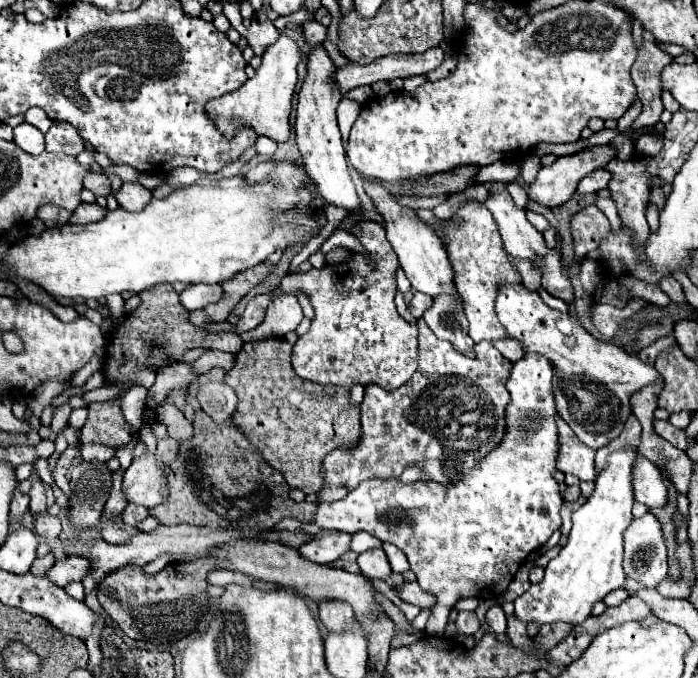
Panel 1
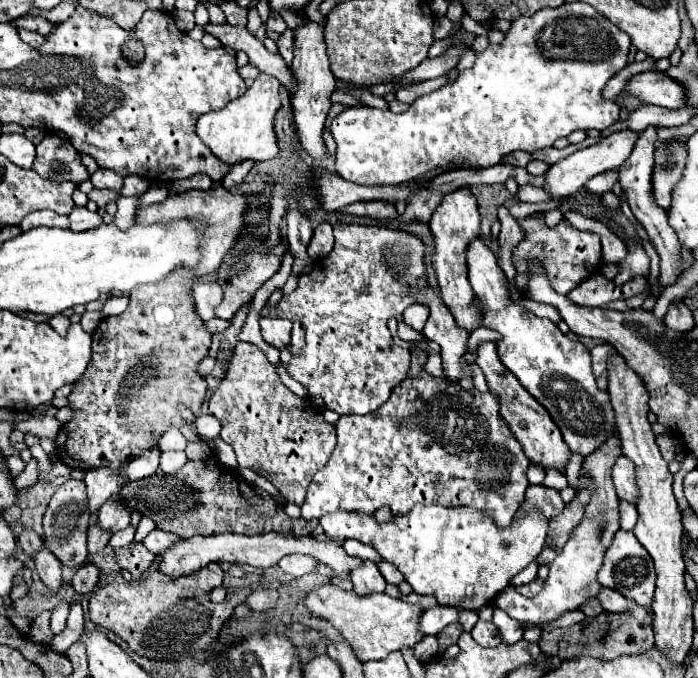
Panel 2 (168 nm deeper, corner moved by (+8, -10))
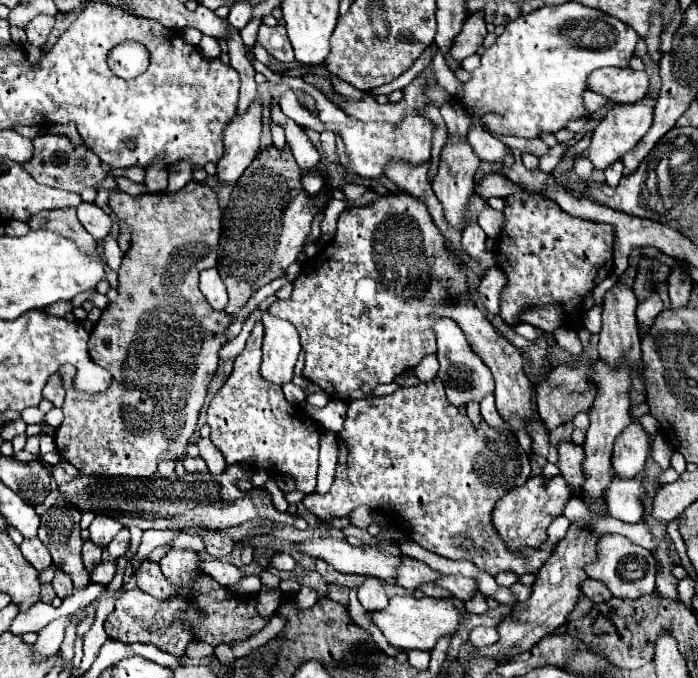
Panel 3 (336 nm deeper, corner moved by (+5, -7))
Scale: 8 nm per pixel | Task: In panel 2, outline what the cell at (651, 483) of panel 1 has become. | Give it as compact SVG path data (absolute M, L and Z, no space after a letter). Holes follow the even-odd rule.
M620 455L612 467L612 483L620 499L628 503L636 503L638 491L636 491L636 479L634 479L634 463Z

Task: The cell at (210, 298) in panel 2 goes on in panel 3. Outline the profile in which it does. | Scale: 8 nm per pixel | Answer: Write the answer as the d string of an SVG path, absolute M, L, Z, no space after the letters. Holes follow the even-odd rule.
M209 268L209 270L201 272L199 288L201 288L203 296L207 298L207 302L211 304L211 308L225 310L225 306L227 306L227 290L225 290L225 284L219 278L219 272L215 268Z

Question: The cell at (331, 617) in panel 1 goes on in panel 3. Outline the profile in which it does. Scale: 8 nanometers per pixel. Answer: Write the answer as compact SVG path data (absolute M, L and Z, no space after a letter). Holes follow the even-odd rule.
M195 640L188 644L185 655L189 658L205 658L212 656L214 654L213 651L213 646L205 642Z

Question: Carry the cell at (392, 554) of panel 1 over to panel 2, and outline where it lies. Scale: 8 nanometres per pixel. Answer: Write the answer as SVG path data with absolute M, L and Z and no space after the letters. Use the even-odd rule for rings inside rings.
M380 561L380 563L378 563L378 569L380 569L380 573L384 575L384 579L386 579L388 583L392 583L392 585L400 585L400 583L404 581L402 573L400 573L392 563L388 563L388 561Z

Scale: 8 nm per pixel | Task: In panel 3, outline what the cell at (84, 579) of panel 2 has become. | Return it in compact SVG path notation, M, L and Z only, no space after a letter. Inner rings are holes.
M101 560L101 562L93 568L93 572L91 572L91 582L97 582L97 584L107 586L107 584L113 580L115 570L117 570L117 564L115 564L115 562Z

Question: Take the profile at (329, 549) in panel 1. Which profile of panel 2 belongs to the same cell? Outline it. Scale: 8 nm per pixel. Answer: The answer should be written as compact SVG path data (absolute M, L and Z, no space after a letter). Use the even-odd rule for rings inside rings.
M286 555L280 559L280 569L292 577L302 577L310 571L314 571L318 563L308 555Z

